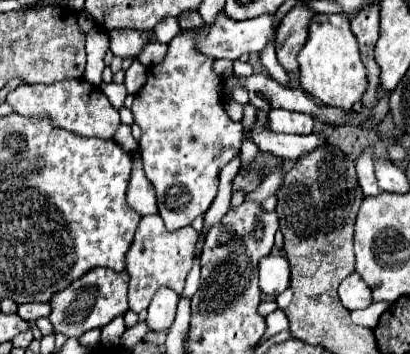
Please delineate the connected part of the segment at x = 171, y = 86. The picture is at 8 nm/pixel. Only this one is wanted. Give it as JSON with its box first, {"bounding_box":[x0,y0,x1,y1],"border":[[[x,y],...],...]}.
{"bounding_box":[131,31,325,231],"border":[[[181,31],[169,41],[165,59],[149,67],[147,83],[135,95],[131,111],[135,123],[141,127],[143,167],[145,177],[153,183],[159,215],[169,231],[191,225],[193,219],[207,213],[209,205],[217,197],[219,171],[225,163],[239,155],[241,143],[249,137],[255,145],[263,145],[263,151],[281,159],[295,161],[319,145],[325,143],[321,135],[277,135],[267,129],[268,112],[257,109],[257,117],[251,131],[245,131],[243,123],[235,123],[225,113],[223,79],[213,71],[215,59],[207,59],[197,47],[195,31]]]}

